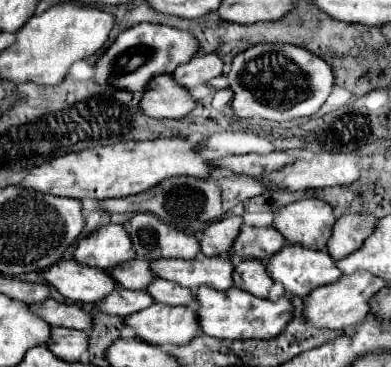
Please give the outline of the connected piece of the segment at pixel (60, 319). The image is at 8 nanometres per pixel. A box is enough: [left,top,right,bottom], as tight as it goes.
[29,299,91,331]

